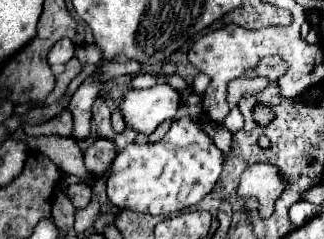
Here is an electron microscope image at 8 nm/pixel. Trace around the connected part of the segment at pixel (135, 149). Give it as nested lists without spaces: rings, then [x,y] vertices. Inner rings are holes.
[[[185,116],[171,124],[169,132],[163,140],[153,144],[129,144],[125,150],[117,154],[113,160],[113,166],[107,176],[107,196],[113,206],[117,208],[129,208],[143,214],[175,214],[183,212],[195,204],[199,204],[215,186],[223,170],[223,152],[215,146],[211,136],[203,130],[203,118],[201,116]]]

